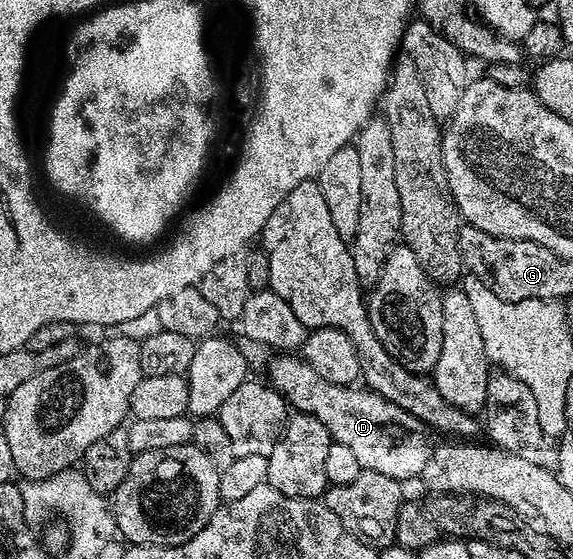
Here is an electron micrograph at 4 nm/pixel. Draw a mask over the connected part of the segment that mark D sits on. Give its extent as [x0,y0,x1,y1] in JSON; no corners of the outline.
[266,354,434,482]

